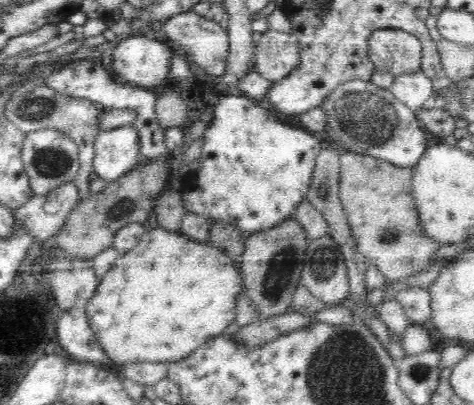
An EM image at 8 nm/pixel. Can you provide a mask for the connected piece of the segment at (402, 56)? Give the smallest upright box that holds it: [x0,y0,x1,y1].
[368,30,421,77]

